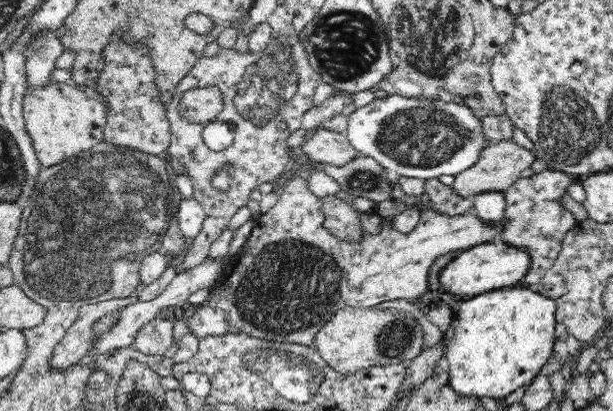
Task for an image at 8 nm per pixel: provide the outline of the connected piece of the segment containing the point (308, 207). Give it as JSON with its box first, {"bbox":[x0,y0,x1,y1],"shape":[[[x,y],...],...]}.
{"bbox":[204,176,500,346],"shape":[[[302,176],[293,177],[279,194],[276,204],[266,214],[260,215],[249,239],[226,264],[204,305],[221,308],[226,323],[236,333],[270,342],[311,346],[320,328],[340,306],[368,308],[396,299],[410,302],[418,300],[427,290],[428,272],[436,258],[448,252],[463,252],[477,244],[490,242],[500,231],[499,223],[483,223],[473,211],[450,216],[428,208],[421,210],[419,223],[412,231],[402,233],[394,227],[396,216],[382,217],[374,213],[374,218],[380,217],[376,233],[362,230],[356,242],[342,240],[325,227],[323,199],[308,190]]]}

